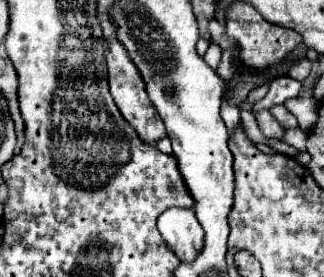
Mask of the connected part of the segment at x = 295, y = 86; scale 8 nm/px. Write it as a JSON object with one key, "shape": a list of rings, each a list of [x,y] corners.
{"shape":[[[287,76],[275,78],[271,82],[271,88],[269,88],[267,96],[255,104],[255,112],[253,114],[261,112],[265,108],[271,108],[275,104],[283,104],[289,98],[297,98],[299,92],[301,92],[301,82],[299,80],[293,80],[293,78],[287,78]]]}

